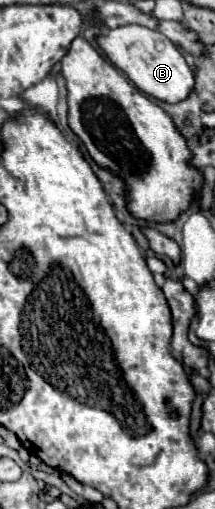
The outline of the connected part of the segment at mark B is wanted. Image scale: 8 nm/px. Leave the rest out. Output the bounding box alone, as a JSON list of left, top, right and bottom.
[96,24,194,104]

